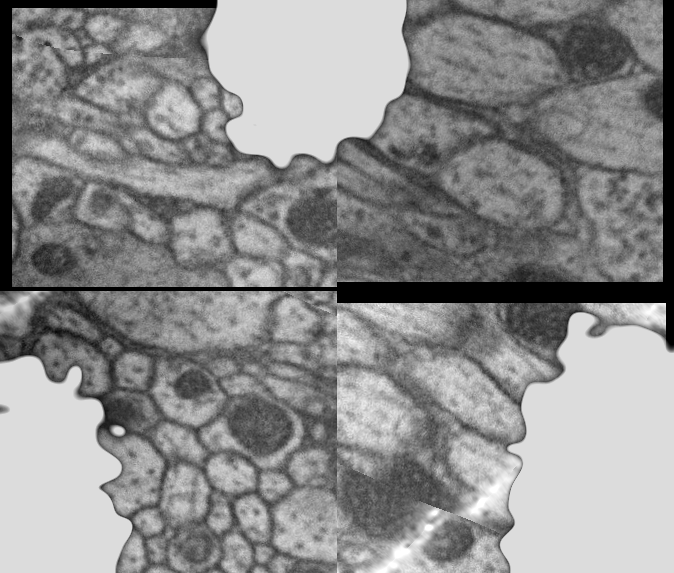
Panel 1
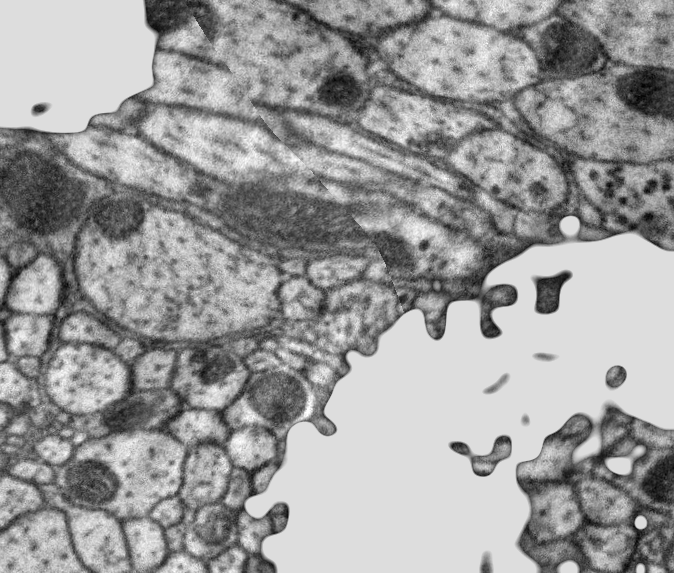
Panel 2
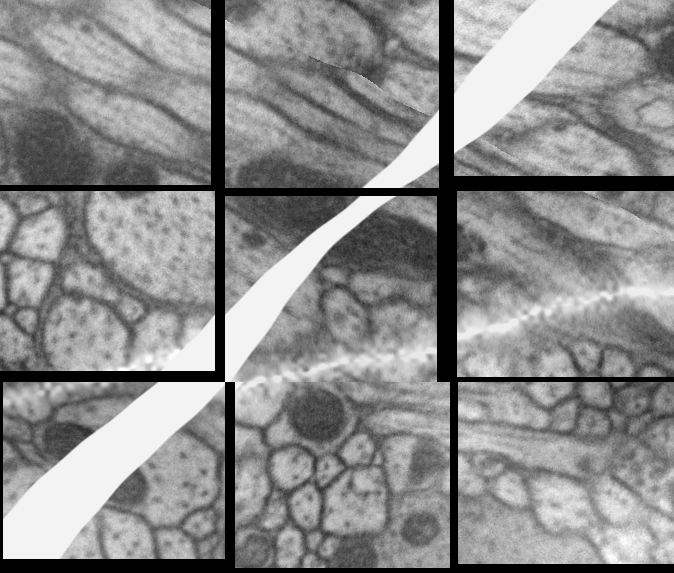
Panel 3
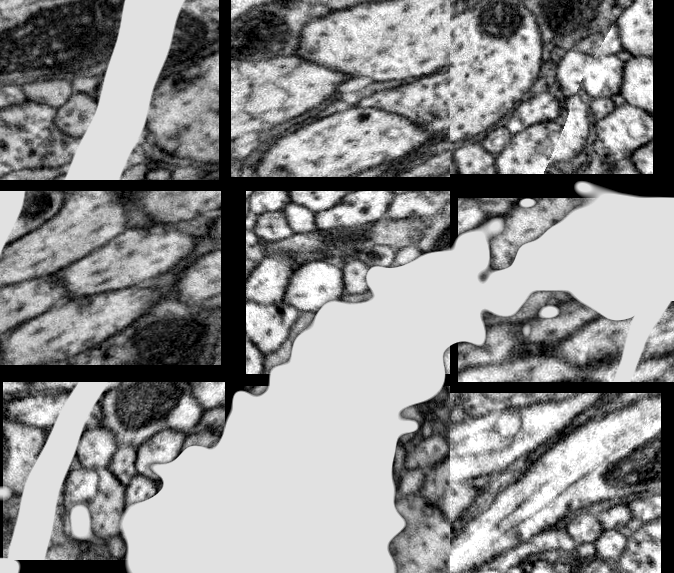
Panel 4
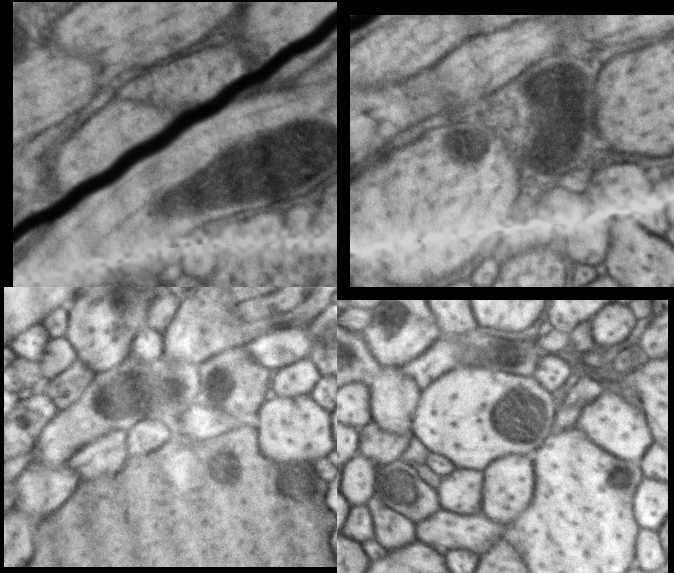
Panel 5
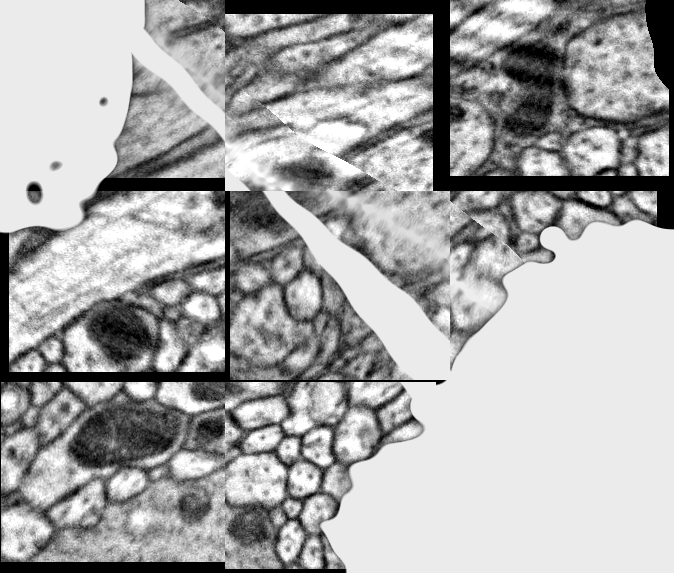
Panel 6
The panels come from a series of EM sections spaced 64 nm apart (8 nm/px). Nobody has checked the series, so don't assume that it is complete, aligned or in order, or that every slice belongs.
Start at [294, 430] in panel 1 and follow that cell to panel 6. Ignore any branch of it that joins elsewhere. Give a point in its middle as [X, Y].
[316, 400]

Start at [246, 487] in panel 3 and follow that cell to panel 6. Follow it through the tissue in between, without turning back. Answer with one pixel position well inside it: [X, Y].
[357, 436]

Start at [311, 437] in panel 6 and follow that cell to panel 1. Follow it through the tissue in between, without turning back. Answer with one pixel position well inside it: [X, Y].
[230, 476]

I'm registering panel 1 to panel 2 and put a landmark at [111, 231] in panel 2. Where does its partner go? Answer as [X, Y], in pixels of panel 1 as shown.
[436, 553]

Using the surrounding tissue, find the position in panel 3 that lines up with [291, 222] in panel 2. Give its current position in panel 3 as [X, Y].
[313, 211]

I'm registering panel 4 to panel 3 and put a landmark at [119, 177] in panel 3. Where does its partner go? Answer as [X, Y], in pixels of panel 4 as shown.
[507, 18]

